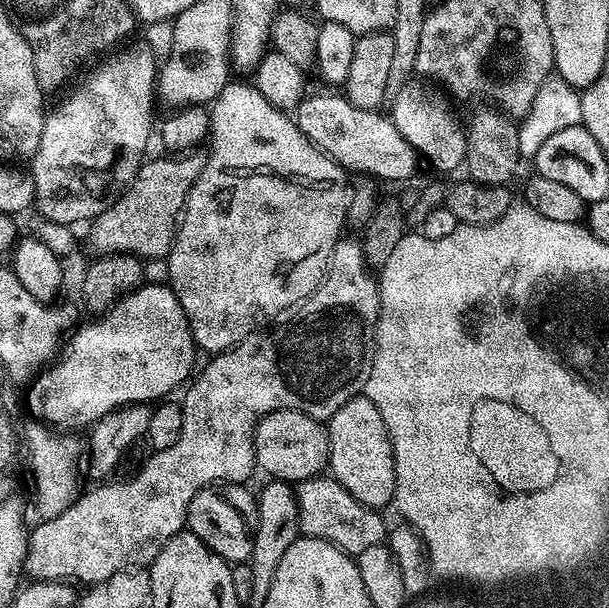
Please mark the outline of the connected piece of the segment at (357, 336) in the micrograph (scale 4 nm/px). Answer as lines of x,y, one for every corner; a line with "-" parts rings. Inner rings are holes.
341,237
334,245
334,253
330,253
324,280
303,303
283,321
267,330
252,332
232,350
213,354
204,372
187,384
182,398
182,433
174,445
149,454
149,459
129,483
101,482
104,483
101,487
80,493
61,516
37,522
37,527
31,528
24,558
27,578
32,581
62,579
91,585
106,581
106,577
114,577
116,571
127,567
148,567
161,549
185,530
190,501
202,488
249,482
252,471
257,470
254,440
261,419
275,411
301,411
327,421
346,405
346,401
363,392
370,377
372,355
376,352
379,316
380,288
364,260
364,248
357,240
355,243
348,237

